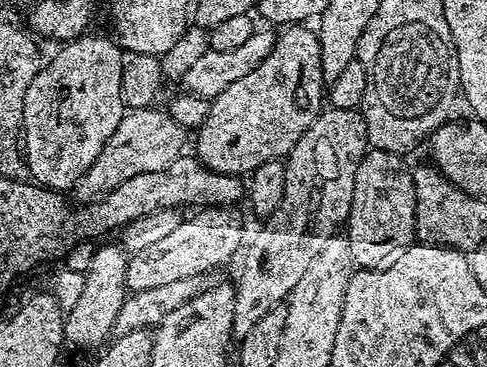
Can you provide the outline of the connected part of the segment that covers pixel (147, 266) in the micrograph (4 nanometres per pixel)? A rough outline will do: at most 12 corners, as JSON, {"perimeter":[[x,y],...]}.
{"perimeter":[[204,207],[128,258],[132,293],[176,287],[241,252],[236,207]]}

